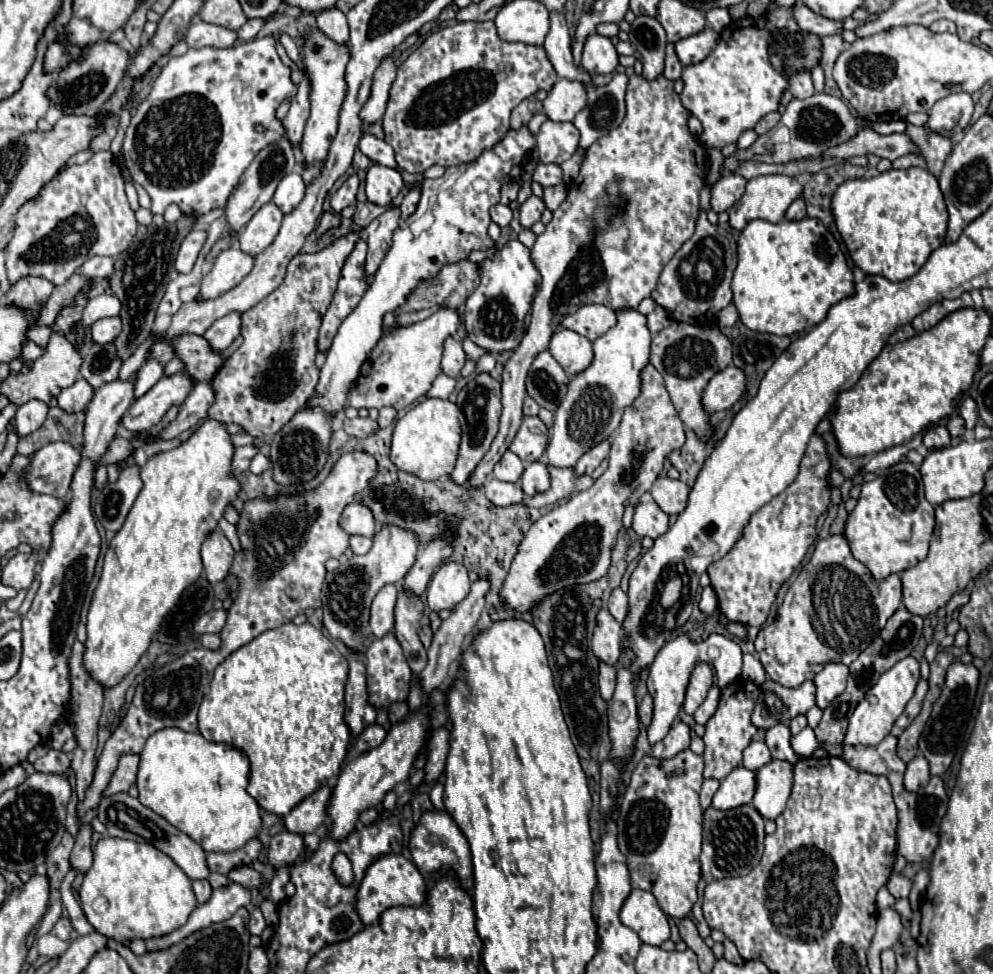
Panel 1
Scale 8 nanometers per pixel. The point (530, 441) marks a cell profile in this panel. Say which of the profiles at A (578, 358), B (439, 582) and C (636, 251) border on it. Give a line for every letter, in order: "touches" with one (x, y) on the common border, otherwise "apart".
A: apart
B: apart
C: touches (515, 432)

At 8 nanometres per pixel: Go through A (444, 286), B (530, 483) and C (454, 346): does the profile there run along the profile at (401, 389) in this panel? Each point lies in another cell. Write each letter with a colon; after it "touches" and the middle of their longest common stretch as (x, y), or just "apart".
A: touches (429, 316)
B: apart
C: touches (442, 353)

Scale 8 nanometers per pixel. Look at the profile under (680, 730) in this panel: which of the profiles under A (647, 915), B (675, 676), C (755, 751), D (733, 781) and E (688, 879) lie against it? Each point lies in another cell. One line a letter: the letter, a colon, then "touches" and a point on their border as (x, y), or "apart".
A: apart
B: touches (666, 733)
C: apart
D: apart
E: touches (668, 757)

